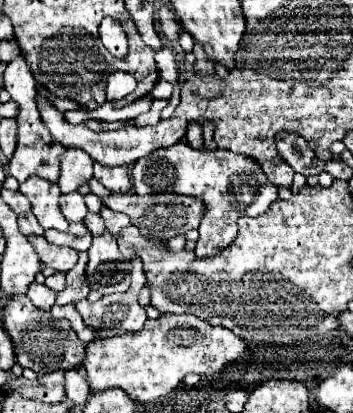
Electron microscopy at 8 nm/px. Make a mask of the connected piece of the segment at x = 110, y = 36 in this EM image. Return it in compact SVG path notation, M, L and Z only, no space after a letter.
M103 19L101 27L99 27L99 37L103 41L103 45L109 49L109 53L117 59L127 57L129 45L127 45L127 35L121 27L119 21L115 19Z

